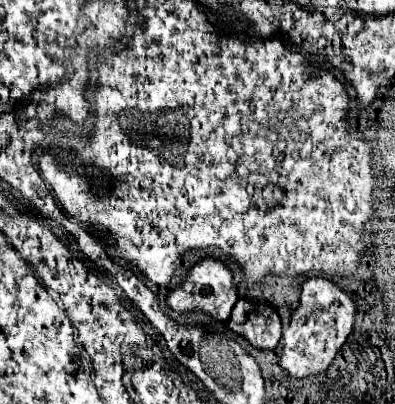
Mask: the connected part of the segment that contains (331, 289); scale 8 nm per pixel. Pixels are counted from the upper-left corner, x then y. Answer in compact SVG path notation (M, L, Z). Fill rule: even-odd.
M309 278L301 286L301 302L291 314L291 324L283 332L283 352L281 366L295 378L313 376L329 368L333 358L339 354L341 346L353 330L357 314L357 304L353 294L343 290L339 284L327 278ZM307 316L307 320L305 320Z

